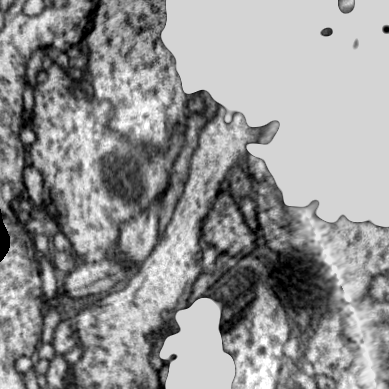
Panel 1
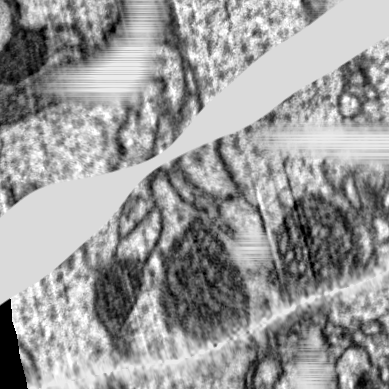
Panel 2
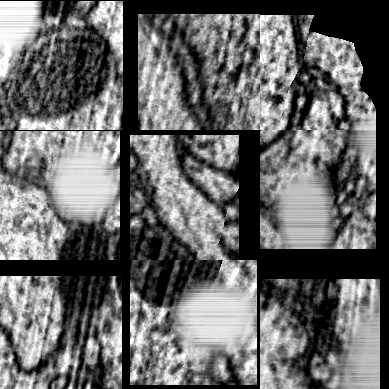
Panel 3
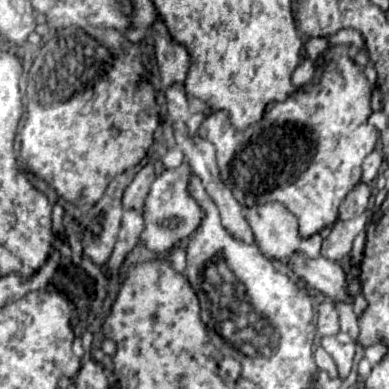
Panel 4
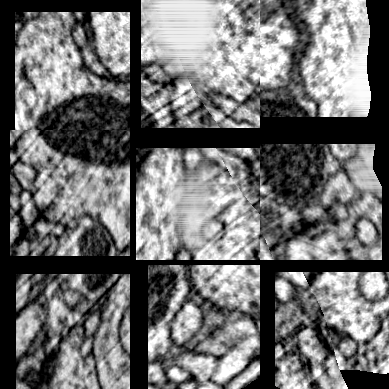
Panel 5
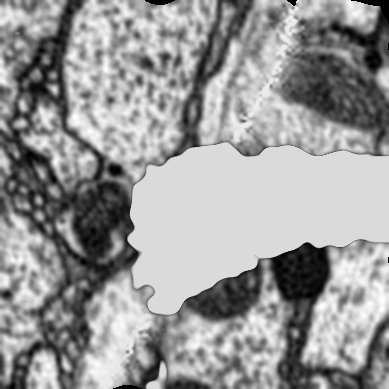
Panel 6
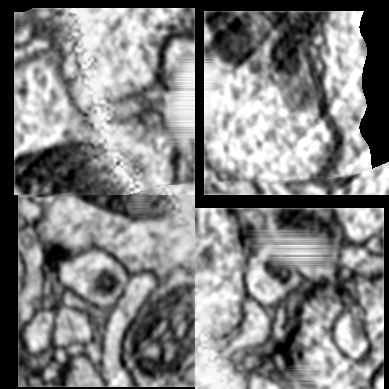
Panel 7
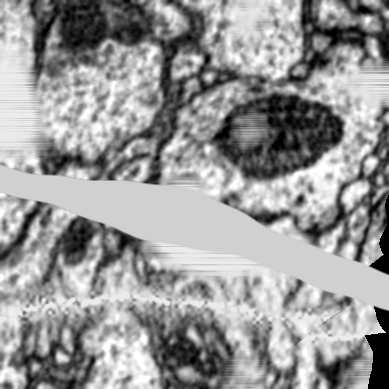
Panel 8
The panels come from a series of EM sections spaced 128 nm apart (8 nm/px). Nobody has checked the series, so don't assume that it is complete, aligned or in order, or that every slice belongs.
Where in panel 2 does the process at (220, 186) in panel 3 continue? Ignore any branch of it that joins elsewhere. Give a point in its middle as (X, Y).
(201, 167)

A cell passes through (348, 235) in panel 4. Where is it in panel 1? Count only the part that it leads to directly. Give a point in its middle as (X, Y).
(64, 261)

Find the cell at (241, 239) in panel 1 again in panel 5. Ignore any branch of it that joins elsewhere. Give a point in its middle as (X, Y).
(97, 133)

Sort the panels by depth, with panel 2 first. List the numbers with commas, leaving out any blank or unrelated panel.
2, 6, 3, 1, 4, 8, 7, 5

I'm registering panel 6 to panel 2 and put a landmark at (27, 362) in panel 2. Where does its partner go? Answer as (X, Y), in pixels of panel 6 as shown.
(384, 338)

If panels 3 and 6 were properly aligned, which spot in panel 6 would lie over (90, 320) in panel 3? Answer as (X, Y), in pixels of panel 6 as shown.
(296, 309)

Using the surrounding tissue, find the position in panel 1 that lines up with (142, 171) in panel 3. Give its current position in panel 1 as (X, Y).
(222, 182)

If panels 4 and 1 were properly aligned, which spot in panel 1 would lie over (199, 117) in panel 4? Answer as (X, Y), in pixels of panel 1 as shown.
(192, 118)

